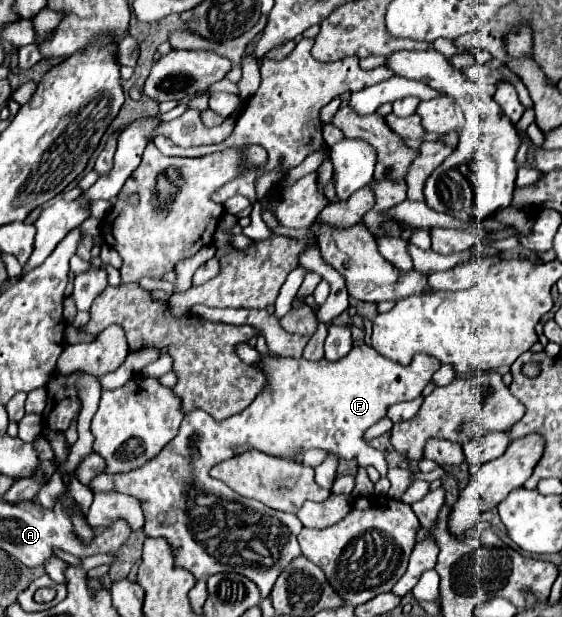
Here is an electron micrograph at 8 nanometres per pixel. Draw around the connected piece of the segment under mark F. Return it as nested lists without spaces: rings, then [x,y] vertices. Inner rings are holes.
[[[372,346],[352,348],[350,354],[338,362],[310,362],[304,358],[270,356],[262,356],[262,360],[264,366],[260,368],[268,376],[268,386],[250,404],[250,408],[222,422],[216,422],[204,410],[194,410],[192,414],[184,416],[178,436],[156,458],[146,462],[142,468],[126,474],[100,474],[88,484],[88,488],[92,490],[92,494],[120,492],[138,498],[144,512],[144,534],[148,538],[166,538],[166,542],[172,548],[172,554],[176,556],[174,566],[188,570],[196,580],[208,578],[218,572],[236,572],[252,580],[258,586],[260,596],[268,598],[276,578],[280,576],[280,570],[284,570],[288,562],[300,556],[300,546],[296,538],[302,530],[302,524],[294,514],[278,512],[264,506],[258,500],[242,498],[224,482],[210,478],[210,468],[216,462],[230,458],[232,446],[250,444],[260,452],[276,456],[286,456],[290,452],[302,454],[308,448],[324,448],[336,452],[340,458],[354,458],[360,466],[374,466],[380,472],[380,476],[386,476],[388,466],[384,454],[370,448],[370,444],[364,442],[362,436],[370,426],[374,426],[378,420],[386,416],[392,404],[418,398],[424,386],[430,382],[432,374],[440,368],[440,362],[426,354],[414,354],[410,366],[400,366],[380,356]]]

